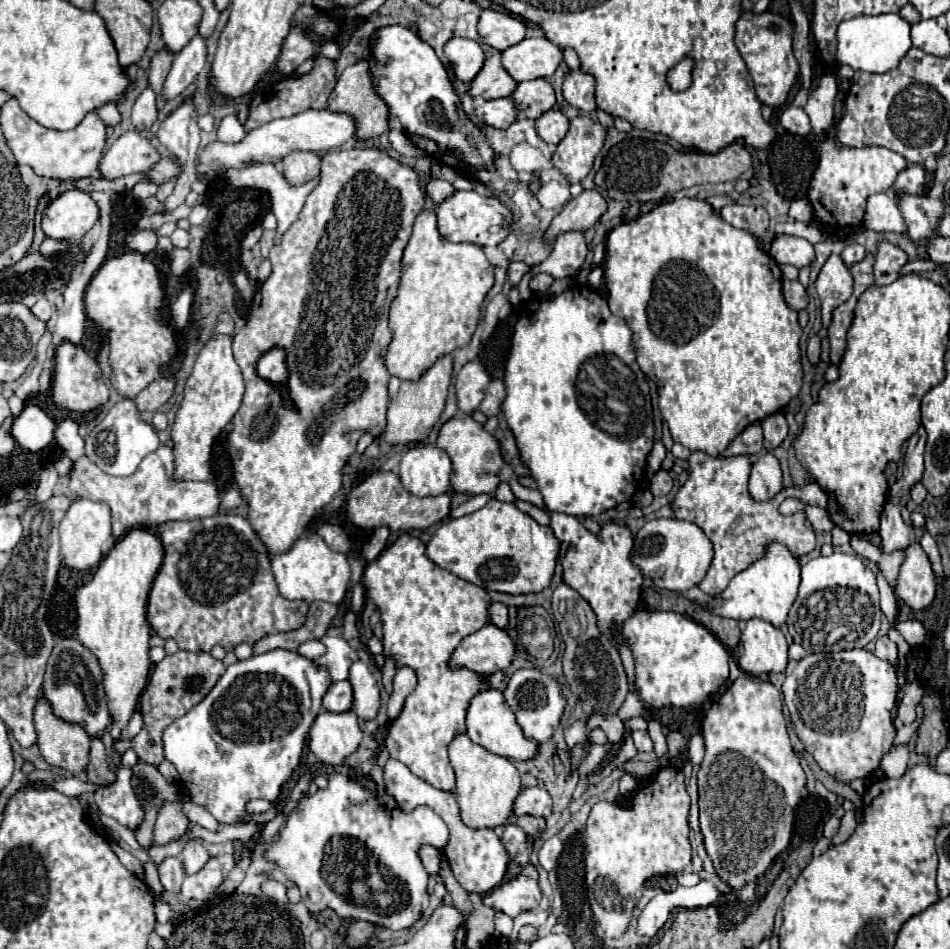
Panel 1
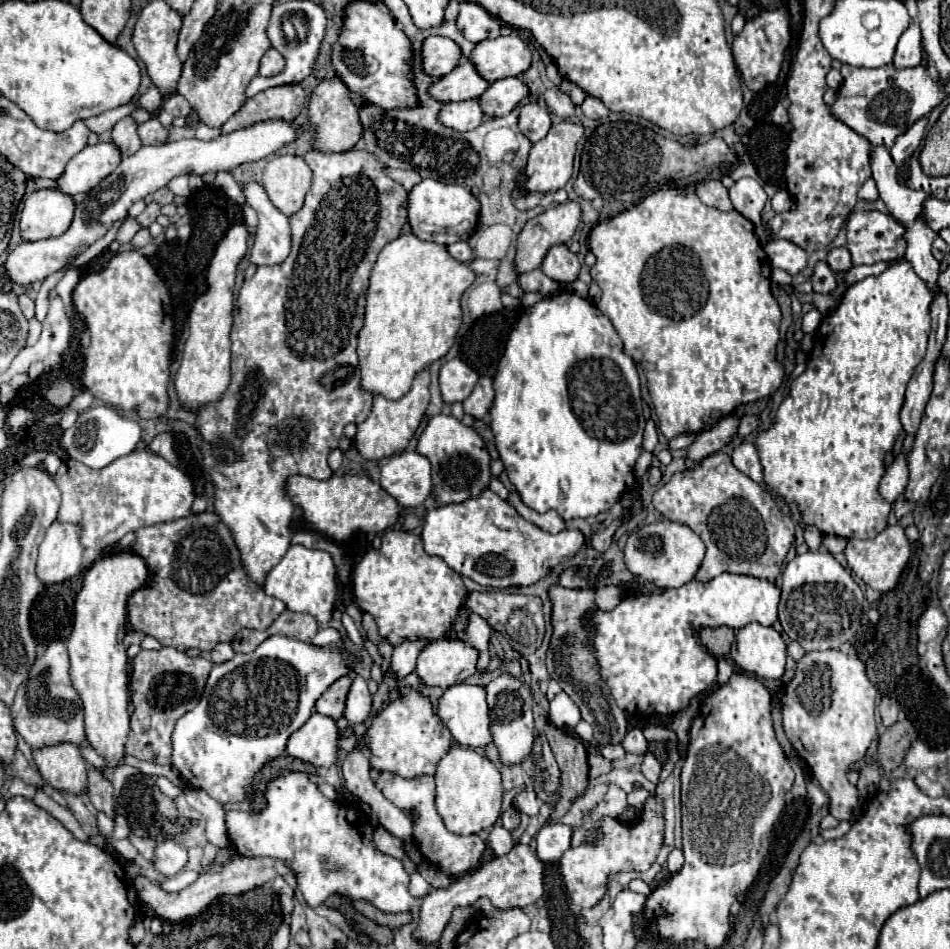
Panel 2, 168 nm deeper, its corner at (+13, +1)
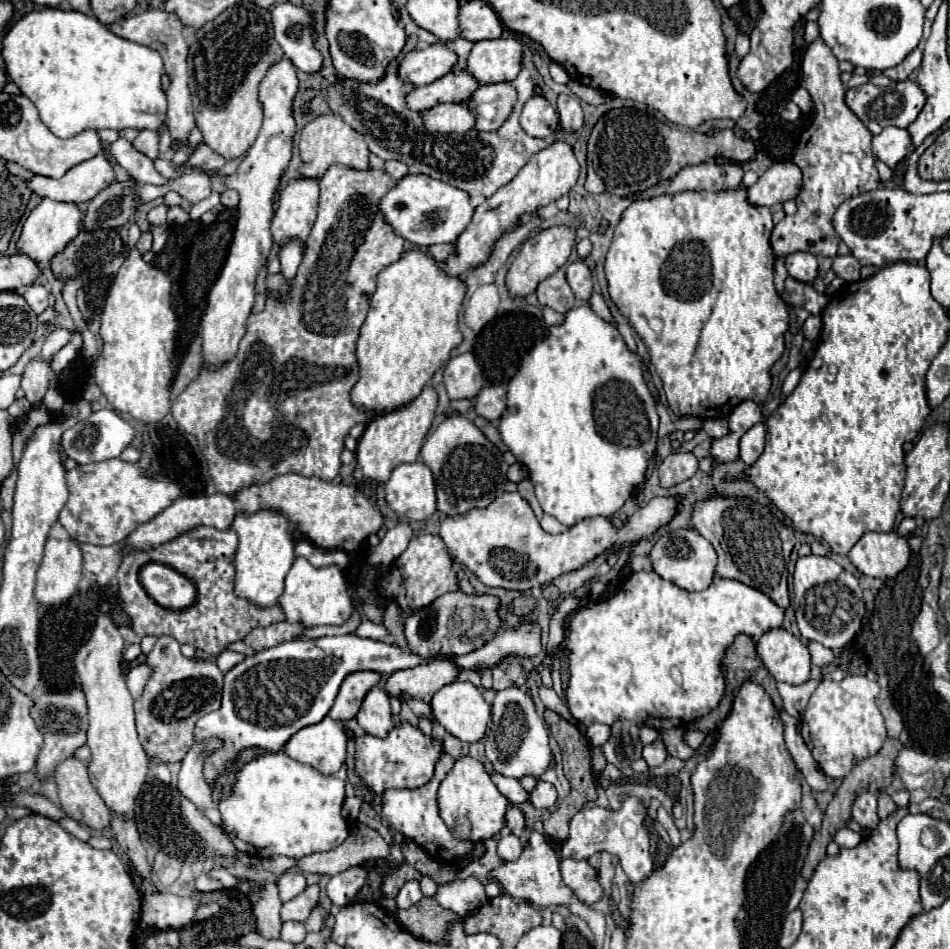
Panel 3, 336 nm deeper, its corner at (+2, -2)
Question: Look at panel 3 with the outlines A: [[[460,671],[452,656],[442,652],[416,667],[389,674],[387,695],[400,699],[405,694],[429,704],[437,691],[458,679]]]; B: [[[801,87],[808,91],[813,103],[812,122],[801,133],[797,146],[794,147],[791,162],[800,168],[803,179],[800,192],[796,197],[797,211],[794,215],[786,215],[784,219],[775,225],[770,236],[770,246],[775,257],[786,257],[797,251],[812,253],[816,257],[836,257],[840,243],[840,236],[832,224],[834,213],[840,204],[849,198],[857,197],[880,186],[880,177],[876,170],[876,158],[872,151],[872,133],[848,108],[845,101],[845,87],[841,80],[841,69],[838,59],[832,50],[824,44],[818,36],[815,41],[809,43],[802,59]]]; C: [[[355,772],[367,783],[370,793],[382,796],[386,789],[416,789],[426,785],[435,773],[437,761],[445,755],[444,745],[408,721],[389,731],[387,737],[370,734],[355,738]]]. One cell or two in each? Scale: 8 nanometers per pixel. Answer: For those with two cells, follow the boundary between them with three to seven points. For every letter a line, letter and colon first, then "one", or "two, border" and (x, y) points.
A: one
B: one
C: one

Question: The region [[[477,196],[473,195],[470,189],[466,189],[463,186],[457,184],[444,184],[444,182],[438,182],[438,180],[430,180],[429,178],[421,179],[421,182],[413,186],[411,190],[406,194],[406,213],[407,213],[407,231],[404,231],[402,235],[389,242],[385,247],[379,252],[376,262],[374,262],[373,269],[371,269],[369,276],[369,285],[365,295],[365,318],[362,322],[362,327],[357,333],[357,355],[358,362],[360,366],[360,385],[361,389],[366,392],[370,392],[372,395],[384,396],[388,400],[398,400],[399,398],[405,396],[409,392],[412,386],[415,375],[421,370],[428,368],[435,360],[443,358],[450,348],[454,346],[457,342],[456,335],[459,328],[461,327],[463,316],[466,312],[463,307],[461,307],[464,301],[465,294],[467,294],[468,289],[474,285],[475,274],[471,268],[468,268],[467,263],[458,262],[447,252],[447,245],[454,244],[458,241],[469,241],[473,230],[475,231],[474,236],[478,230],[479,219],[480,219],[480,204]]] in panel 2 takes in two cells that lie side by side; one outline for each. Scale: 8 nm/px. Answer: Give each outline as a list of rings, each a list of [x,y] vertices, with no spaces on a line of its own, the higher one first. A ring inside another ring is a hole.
[[[429,178],[421,179],[421,182],[413,186],[406,194],[406,213],[407,213],[407,228],[414,236],[424,242],[434,242],[447,247],[448,244],[454,244],[458,241],[469,241],[473,230],[474,236],[478,230],[480,219],[480,204],[477,196],[473,195],[470,189],[457,184],[444,184],[438,180],[430,180]]]
[[[410,230],[389,242],[379,252],[369,276],[365,295],[365,318],[357,333],[357,355],[361,389],[372,395],[398,400],[409,392],[415,375],[443,358],[457,342],[456,335],[466,312],[461,307],[465,294],[474,285],[475,274],[467,263],[458,262],[446,247],[424,242]]]

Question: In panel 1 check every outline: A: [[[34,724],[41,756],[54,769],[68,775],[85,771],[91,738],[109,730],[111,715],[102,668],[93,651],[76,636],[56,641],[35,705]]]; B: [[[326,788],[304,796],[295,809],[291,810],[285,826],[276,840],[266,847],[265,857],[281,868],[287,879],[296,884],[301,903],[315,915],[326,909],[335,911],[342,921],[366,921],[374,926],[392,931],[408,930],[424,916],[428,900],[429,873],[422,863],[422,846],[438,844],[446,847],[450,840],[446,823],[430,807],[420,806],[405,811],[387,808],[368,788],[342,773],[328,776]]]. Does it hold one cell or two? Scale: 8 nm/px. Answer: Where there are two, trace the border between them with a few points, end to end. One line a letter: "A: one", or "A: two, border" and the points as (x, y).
A: two, border (41, 694), (51, 704), (53, 711), (58, 716), (72, 722), (77, 722), (91, 737)
B: one

